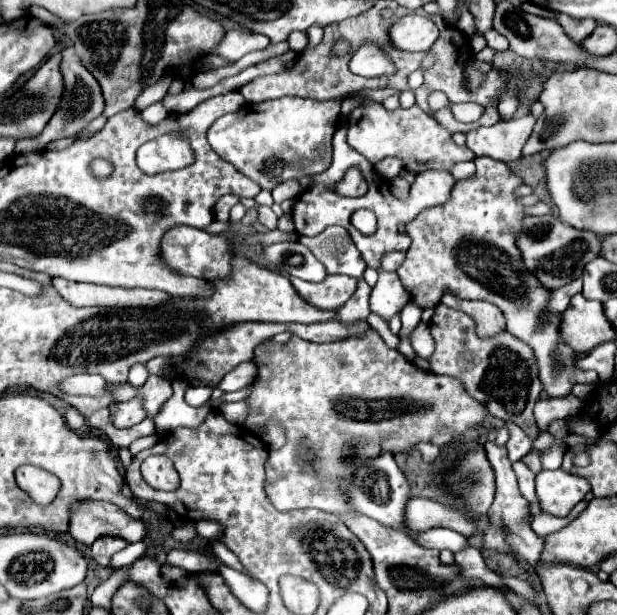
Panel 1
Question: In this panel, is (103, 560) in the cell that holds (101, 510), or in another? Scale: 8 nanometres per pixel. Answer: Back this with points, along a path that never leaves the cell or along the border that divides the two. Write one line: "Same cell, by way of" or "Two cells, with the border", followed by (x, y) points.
Two cells, with the border (88, 548), (94, 543), (94, 540), (96, 538), (105, 535), (112, 535), (115, 537), (126, 539), (130, 544)

